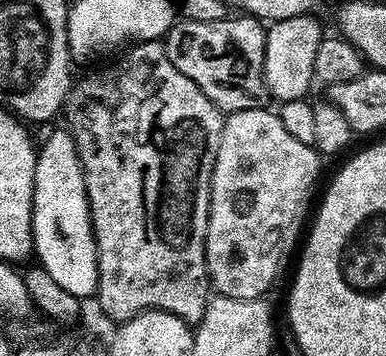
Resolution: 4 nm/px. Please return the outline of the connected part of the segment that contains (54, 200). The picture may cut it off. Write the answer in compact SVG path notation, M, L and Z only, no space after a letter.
M62 131L49 133L47 141L40 143L37 148L31 211L34 255L37 257L38 267L49 270L57 286L69 290L69 294L74 296L91 298L95 296L99 281L91 211L87 201L83 167L75 143L70 131Z

